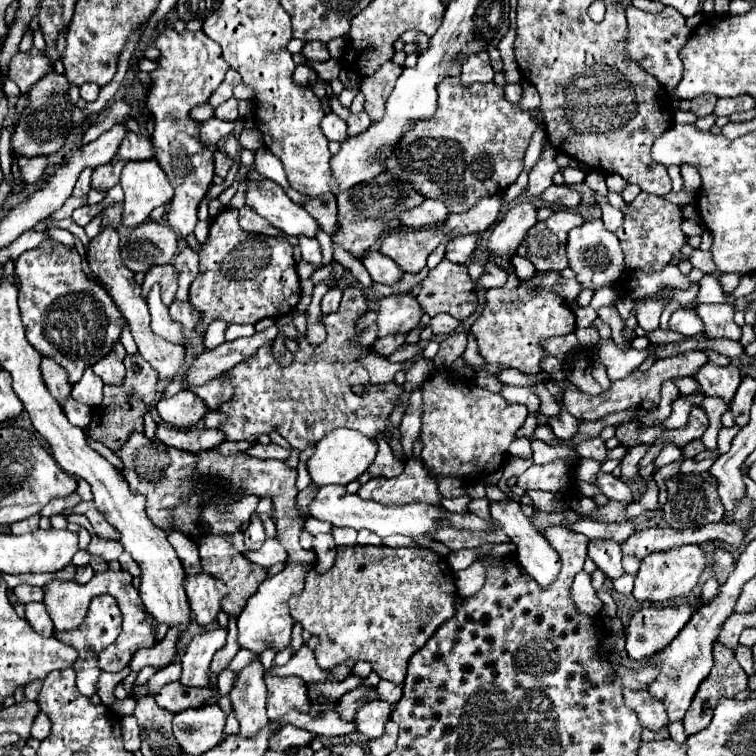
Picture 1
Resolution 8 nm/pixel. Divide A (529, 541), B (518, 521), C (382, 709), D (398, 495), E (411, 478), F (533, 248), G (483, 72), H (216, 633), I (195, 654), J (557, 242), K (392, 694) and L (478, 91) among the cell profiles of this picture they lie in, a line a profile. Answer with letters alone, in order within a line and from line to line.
A B
C
D E
F J
G
H I
K
L

